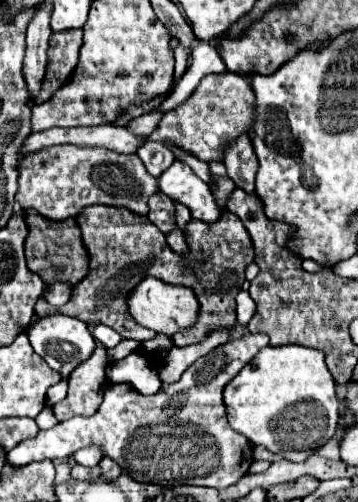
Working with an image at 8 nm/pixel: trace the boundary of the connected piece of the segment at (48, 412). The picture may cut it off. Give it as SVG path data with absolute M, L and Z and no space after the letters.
M45 407L37 417L35 417L35 421L37 421L37 425L39 425L39 429L51 429L51 427L55 427L59 421L55 419L55 415L53 415L53 409L51 407Z

